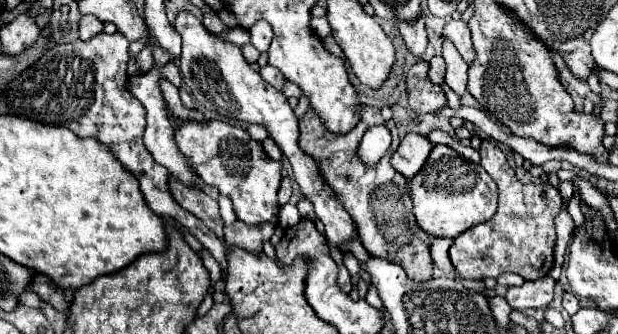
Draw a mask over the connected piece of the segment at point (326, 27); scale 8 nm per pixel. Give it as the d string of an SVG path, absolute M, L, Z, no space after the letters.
M326 17L313 18L310 21L310 28L320 38L324 38L331 34L331 28Z

